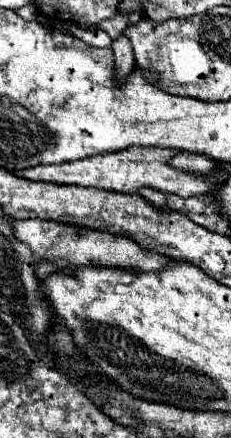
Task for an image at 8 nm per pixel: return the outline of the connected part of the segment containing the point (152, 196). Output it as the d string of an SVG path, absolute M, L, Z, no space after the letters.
M144 187L144 189L140 191L140 195L142 195L150 205L154 203L154 207L162 207L162 205L166 203L166 195L162 195L160 191L150 191L150 189Z

